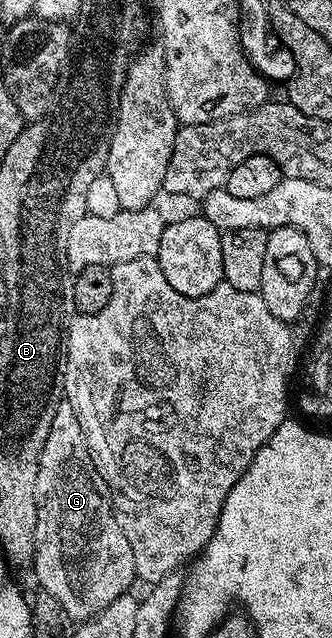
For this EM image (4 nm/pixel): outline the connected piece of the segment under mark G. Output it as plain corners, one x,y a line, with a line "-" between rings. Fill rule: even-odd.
64,399
61,400
60,406
56,408
54,415
54,423
50,427
50,435
46,435
46,447
42,447
42,455
38,463
38,479
36,480
36,526
34,527
34,559
31,568
36,569
36,577
40,580
39,588
43,592
54,595
54,599
58,599
60,604
60,612
65,618
71,619
73,622
91,621
93,617
97,617
106,607
110,607
110,603
114,603
114,599
125,596
129,592
128,589
132,584
137,584
136,568
134,567
134,551
130,551
130,542
122,537
122,527
118,527
118,519
116,513
112,509
112,499
108,496
108,488
104,480
98,475
98,471
92,462
92,456
88,450
86,439
82,435
82,423
78,423
78,415
74,415
74,407
70,407
70,403

